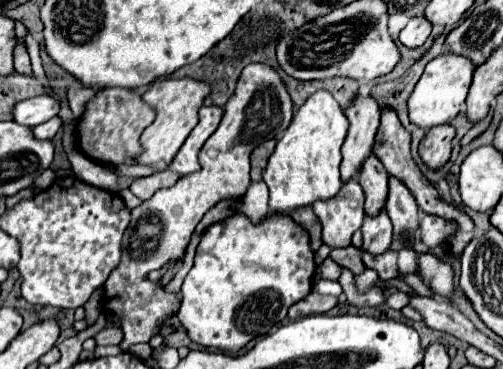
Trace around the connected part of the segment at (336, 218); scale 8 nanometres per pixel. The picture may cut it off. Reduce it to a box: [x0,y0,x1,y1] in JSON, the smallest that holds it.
[313,178,363,248]

